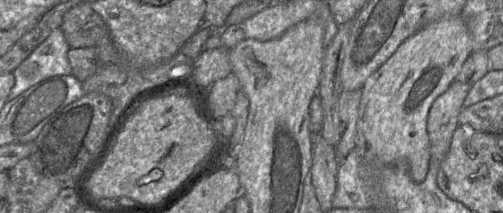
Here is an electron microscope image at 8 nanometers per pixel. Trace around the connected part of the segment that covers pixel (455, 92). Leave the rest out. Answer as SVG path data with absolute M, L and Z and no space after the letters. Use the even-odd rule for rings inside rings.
M454 80L431 105L427 120L430 151L440 162L449 151L454 131L459 126L458 117L463 101L470 88L469 84Z

